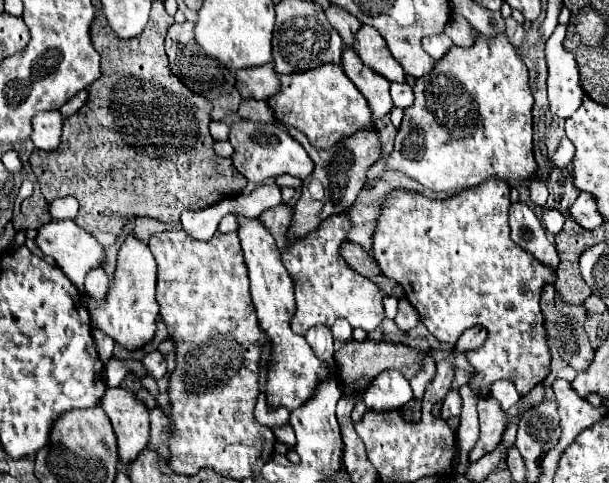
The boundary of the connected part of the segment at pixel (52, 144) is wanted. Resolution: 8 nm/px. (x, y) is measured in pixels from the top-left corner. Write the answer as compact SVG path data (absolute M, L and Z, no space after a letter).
M45 111L33 117L33 135L31 141L37 149L55 151L61 143L61 123L63 115L59 111Z

